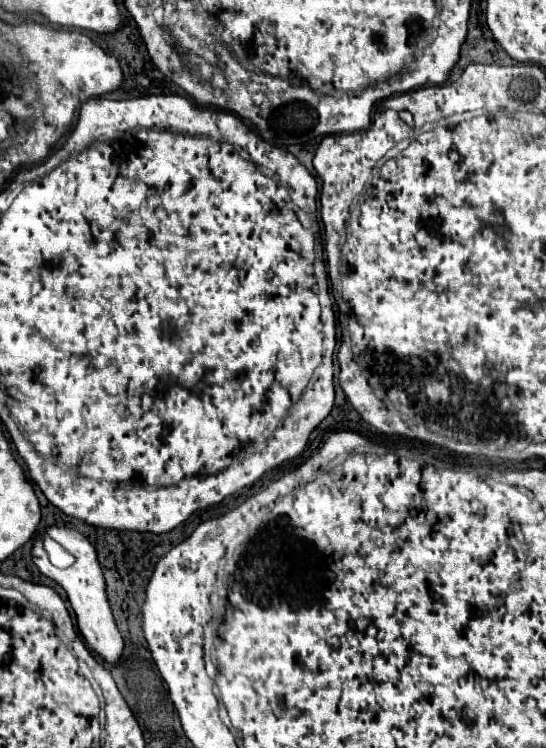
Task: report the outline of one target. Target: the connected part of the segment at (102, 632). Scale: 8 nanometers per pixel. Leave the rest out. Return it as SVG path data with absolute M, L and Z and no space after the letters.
M50 526L50 528L46 528L46 534L52 540L56 540L58 544L62 544L76 558L76 562L74 562L74 566L70 566L66 570L60 570L60 568L54 568L54 566L38 566L38 570L46 578L58 582L66 590L68 600L72 604L72 610L76 612L78 630L84 636L86 644L92 650L96 650L106 662L110 662L110 664L120 662L124 642L122 642L122 636L120 636L120 632L118 632L118 628L114 624L114 618L112 618L112 610L110 610L108 596L106 596L106 582L104 582L104 574L102 574L102 568L100 568L94 544L84 534L80 534L78 530Z

